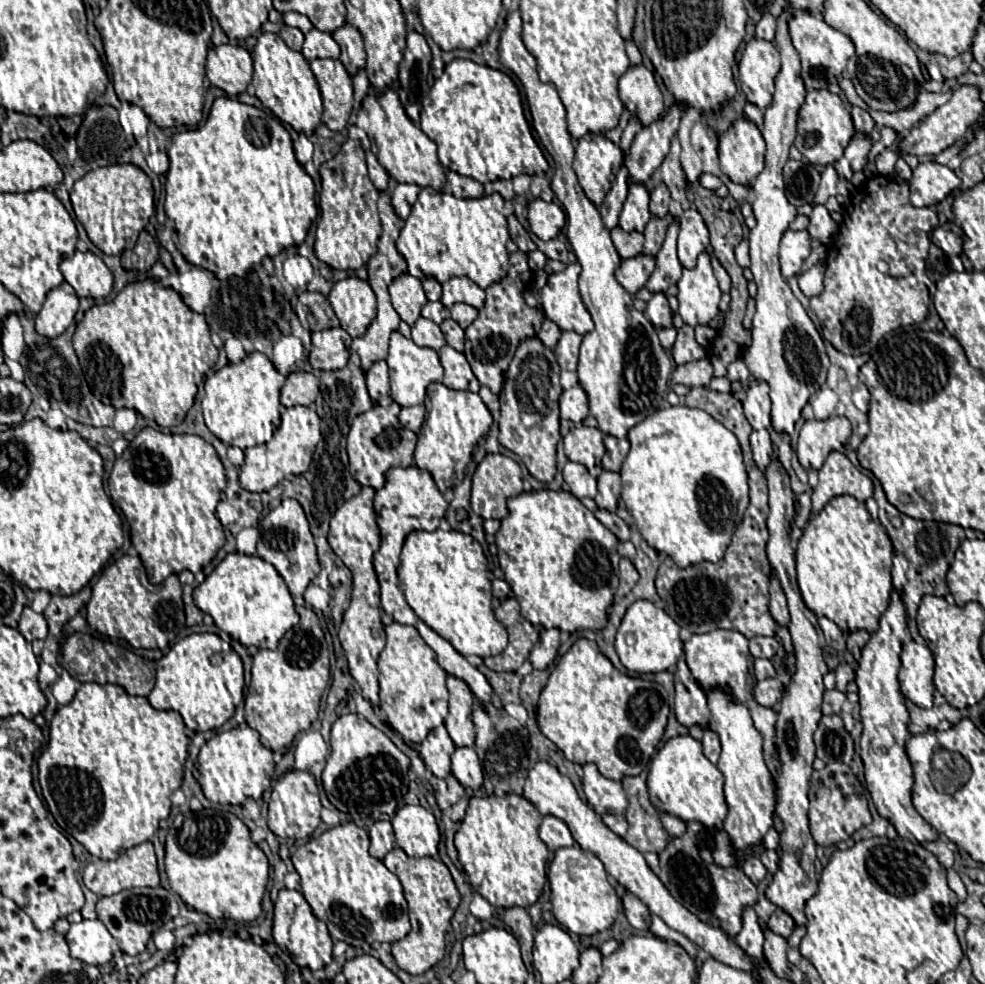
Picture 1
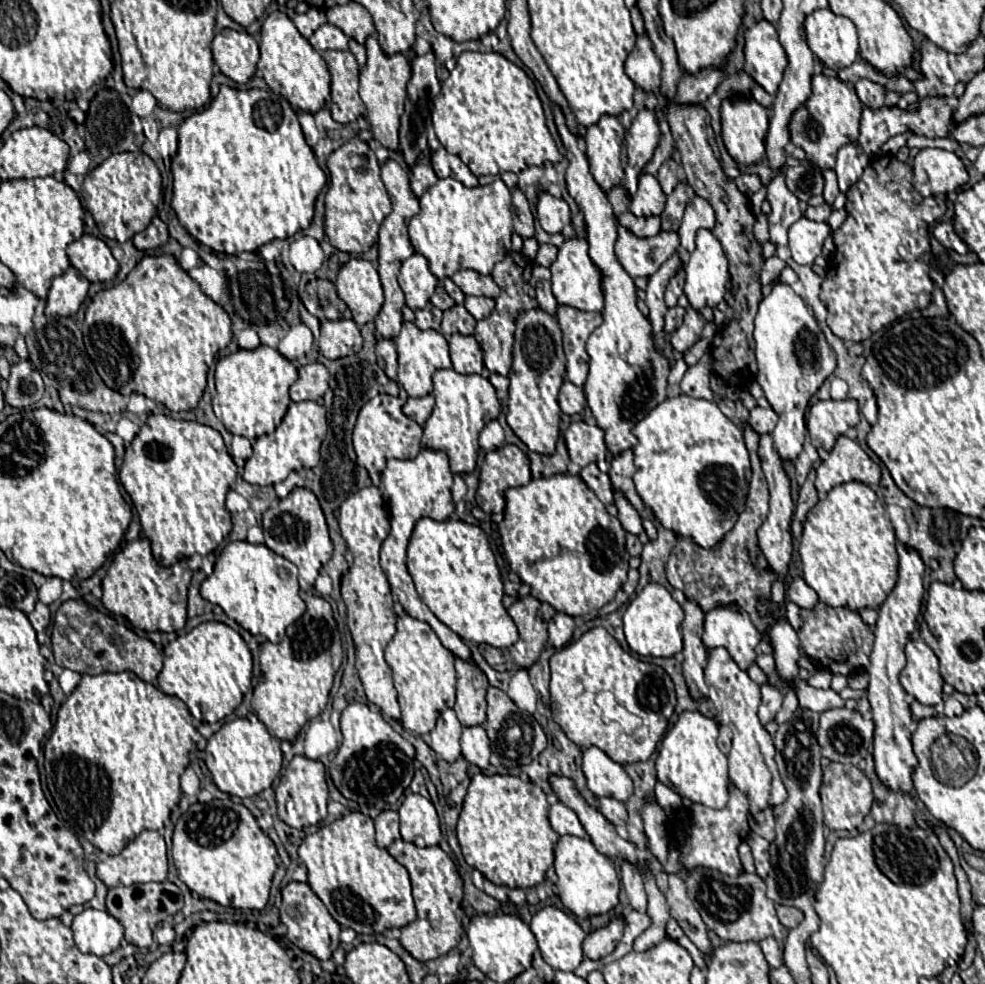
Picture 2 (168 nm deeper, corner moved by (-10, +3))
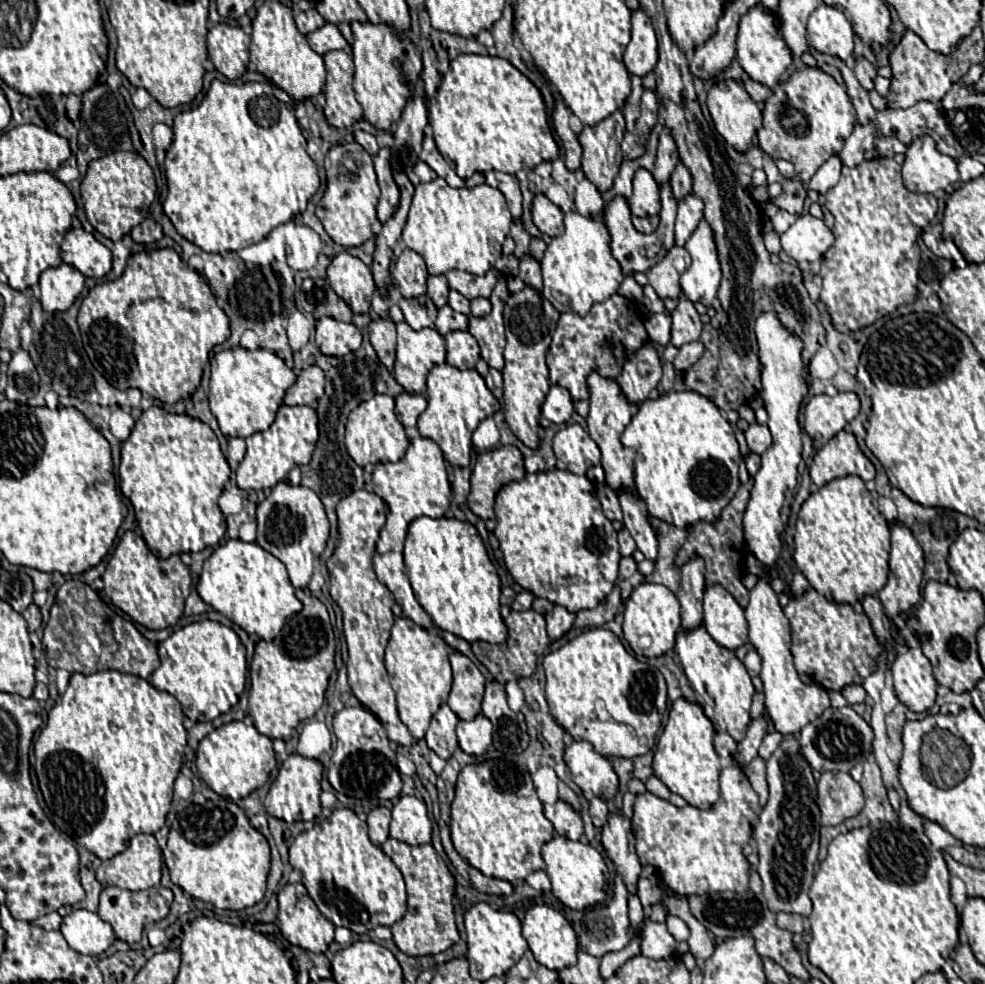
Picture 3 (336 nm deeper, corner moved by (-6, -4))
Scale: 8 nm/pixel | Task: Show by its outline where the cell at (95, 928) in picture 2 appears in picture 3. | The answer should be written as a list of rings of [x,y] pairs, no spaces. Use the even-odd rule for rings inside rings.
[[[76,908],[64,916],[60,932],[72,950],[90,956],[106,952],[106,948],[116,940],[112,926],[104,922],[96,912],[84,908]]]

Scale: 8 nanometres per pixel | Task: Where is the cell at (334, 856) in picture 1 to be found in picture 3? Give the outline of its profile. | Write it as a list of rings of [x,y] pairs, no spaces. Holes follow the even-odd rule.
[[[336,808],[320,824],[304,830],[290,846],[290,864],[302,872],[302,884],[320,912],[334,924],[366,934],[376,926],[392,926],[406,914],[406,890],[400,870],[368,838],[368,826],[354,810]]]

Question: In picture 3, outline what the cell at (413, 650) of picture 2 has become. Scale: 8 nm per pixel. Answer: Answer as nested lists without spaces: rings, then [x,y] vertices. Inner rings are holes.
[[[398,616],[394,620],[392,636],[386,646],[384,666],[396,692],[400,720],[416,740],[422,740],[430,726],[430,718],[440,708],[440,704],[448,700],[450,694],[452,670],[448,662],[448,644],[438,634],[432,634],[426,628],[414,624],[410,618]]]

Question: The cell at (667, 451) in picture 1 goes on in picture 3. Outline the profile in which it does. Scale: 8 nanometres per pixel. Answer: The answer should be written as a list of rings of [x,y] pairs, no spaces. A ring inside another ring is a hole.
[[[670,390],[656,400],[640,402],[620,440],[636,450],[634,480],[648,514],[678,528],[700,520],[714,522],[740,486],[734,430],[712,398],[698,392]]]

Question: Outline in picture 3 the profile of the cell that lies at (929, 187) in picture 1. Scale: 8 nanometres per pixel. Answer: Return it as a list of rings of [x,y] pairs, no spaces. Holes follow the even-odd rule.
[[[920,136],[912,140],[904,156],[902,178],[908,190],[934,194],[936,190],[948,190],[960,184],[956,160],[938,152],[934,138]]]

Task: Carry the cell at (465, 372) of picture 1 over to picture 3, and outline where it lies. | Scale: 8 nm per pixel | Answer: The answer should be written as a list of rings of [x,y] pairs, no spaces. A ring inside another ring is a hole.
[[[454,330],[448,332],[446,336],[446,362],[466,370],[466,368],[474,368],[478,358],[480,358],[480,348],[476,338],[470,332],[464,330]]]

